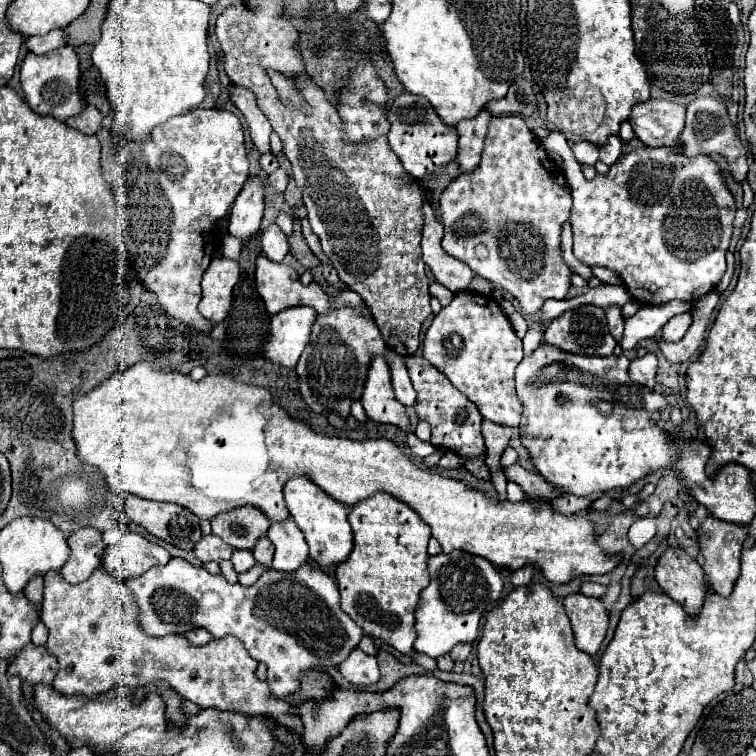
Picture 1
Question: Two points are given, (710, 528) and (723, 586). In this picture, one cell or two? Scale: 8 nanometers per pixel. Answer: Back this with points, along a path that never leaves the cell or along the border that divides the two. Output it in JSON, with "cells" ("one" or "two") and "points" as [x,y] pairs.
{"cells":"one","points":[[711,557]]}

